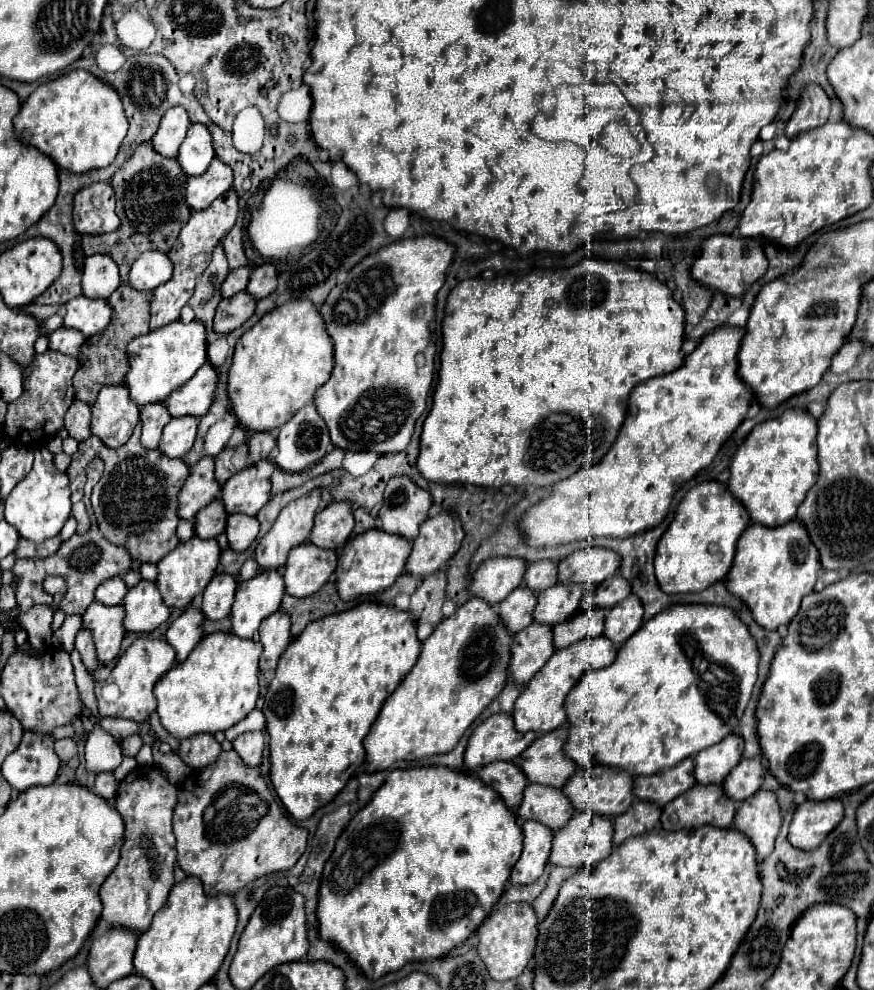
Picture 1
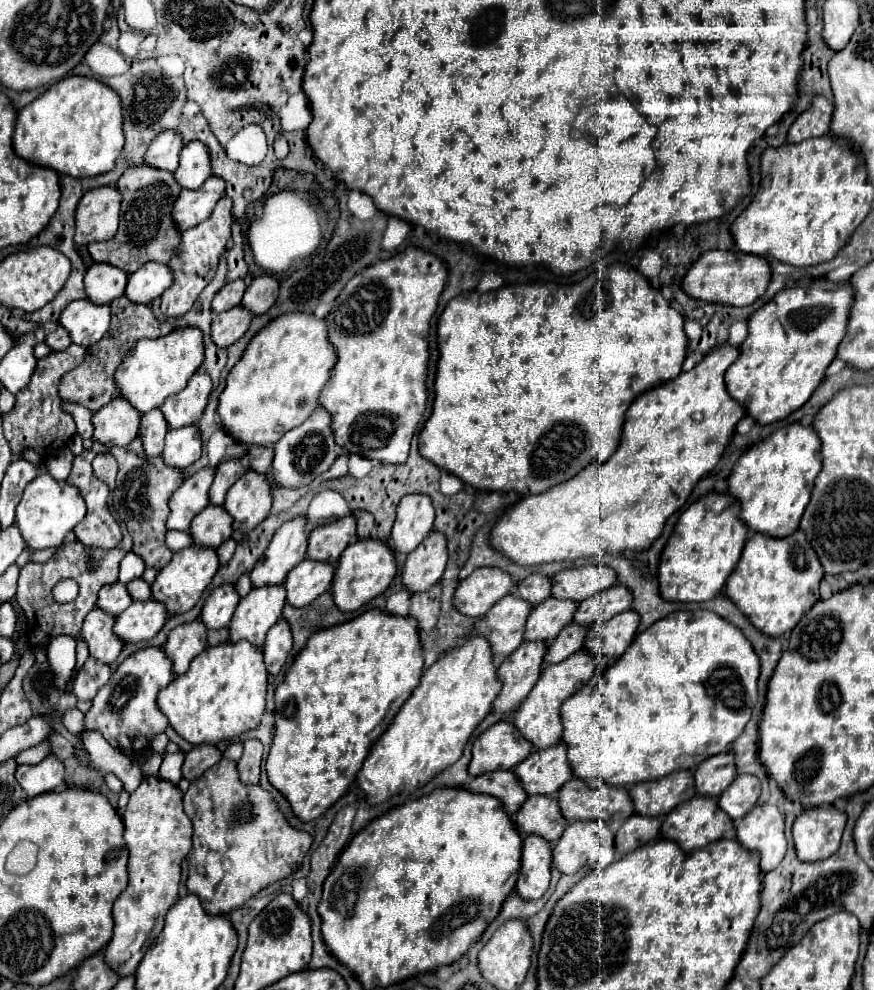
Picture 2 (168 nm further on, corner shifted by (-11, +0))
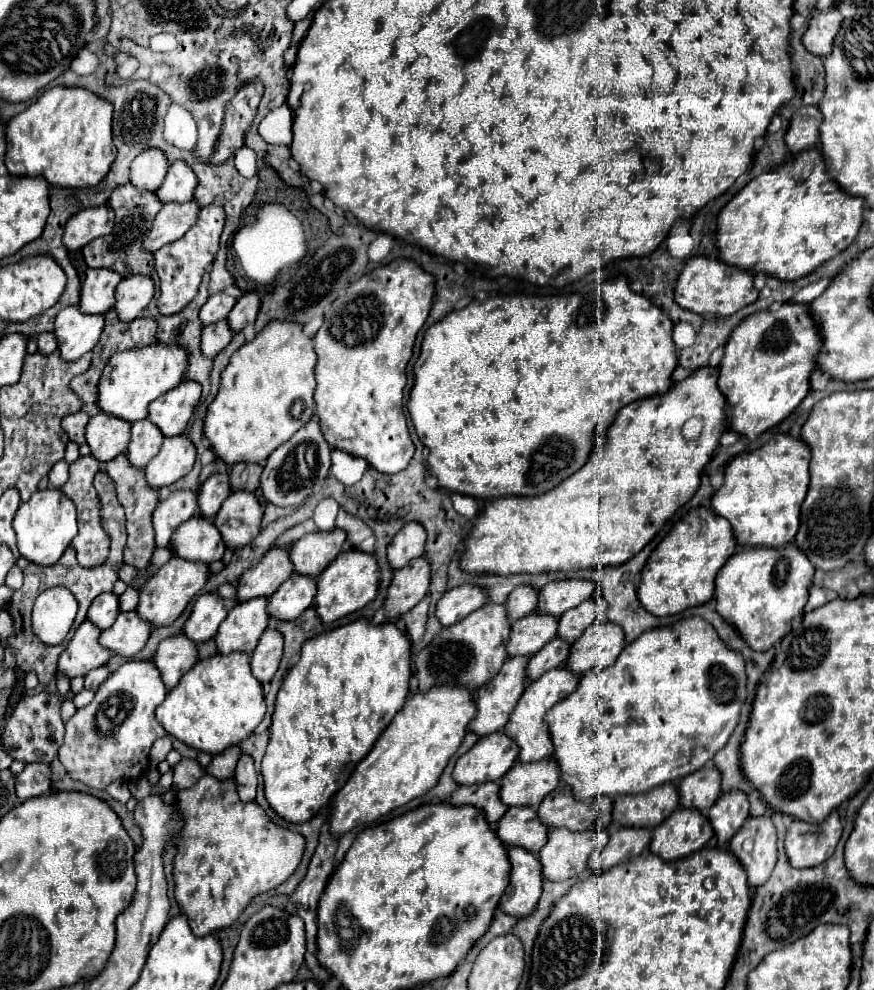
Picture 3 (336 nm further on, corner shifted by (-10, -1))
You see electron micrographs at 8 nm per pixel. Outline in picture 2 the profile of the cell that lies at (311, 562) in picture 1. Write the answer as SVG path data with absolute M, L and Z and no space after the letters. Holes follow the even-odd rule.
M302 561L292 569L284 581L286 601L292 607L304 607L318 595L330 589L334 577L332 565L320 565L320 561Z

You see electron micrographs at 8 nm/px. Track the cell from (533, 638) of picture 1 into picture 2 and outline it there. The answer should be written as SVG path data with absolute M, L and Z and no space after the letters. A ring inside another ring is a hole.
M524 641L508 659L498 667L502 689L492 703L492 711L510 713L520 707L530 689L536 685L546 655L546 643Z

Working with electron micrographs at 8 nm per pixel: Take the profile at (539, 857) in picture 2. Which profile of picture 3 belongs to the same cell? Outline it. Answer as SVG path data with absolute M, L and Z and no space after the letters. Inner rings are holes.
M513 846L509 850L509 860L511 860L511 866L513 866L511 882L509 882L507 890L505 890L505 894L501 896L499 904L511 916L529 916L535 910L535 906L539 902L539 896L543 892L543 880L545 880L543 878L543 866L541 866L537 856L527 854L527 850L519 850L517 846Z

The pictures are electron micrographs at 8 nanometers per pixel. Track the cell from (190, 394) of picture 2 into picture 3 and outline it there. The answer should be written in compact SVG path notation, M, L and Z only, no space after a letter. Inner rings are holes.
M183 380L177 388L169 390L159 400L151 402L149 420L165 436L183 434L199 398L201 398L201 386L197 382Z

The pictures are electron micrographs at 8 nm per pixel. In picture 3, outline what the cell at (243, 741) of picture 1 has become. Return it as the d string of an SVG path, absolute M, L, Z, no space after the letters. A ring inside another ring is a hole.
M243 754L237 762L235 768L235 780L237 780L237 792L243 802L255 800L255 790L257 790L257 772L253 758L249 754Z

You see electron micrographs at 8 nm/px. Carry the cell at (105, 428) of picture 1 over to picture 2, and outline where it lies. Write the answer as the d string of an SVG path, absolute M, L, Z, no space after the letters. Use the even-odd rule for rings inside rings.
M114 397L108 405L92 415L94 425L94 441L104 445L126 447L138 435L140 415L124 401L122 397Z

